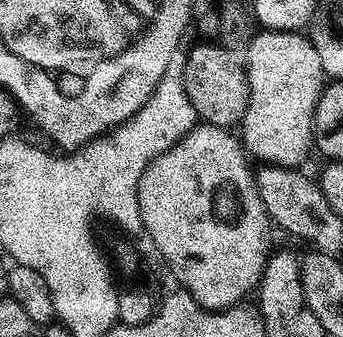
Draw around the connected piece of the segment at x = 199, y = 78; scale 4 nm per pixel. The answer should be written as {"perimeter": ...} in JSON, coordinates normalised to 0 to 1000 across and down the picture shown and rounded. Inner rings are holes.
{"perimeter":[[[586,122],[577,131],[577,139],[548,142],[539,166],[534,240],[545,291],[569,312],[569,335],[589,368],[688,380],[711,353],[726,309],[726,228],[706,178],[630,125]]]}

